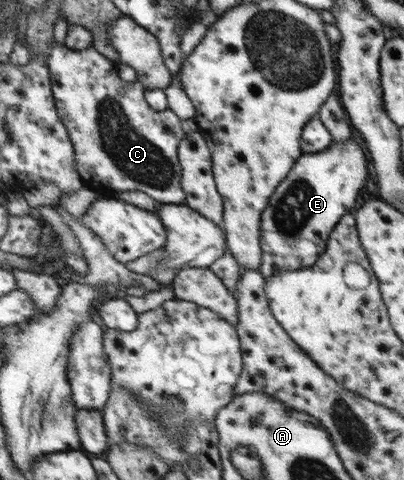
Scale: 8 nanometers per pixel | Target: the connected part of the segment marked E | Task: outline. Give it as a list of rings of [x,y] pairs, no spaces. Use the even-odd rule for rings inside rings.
[[[351,138],[343,143],[331,143],[319,153],[304,154],[298,160],[289,177],[277,187],[261,221],[263,262],[260,271],[266,278],[276,275],[279,271],[298,271],[314,265],[316,258],[324,251],[329,233],[338,223],[340,216],[352,209],[354,199],[364,185],[368,164],[362,149]]]

